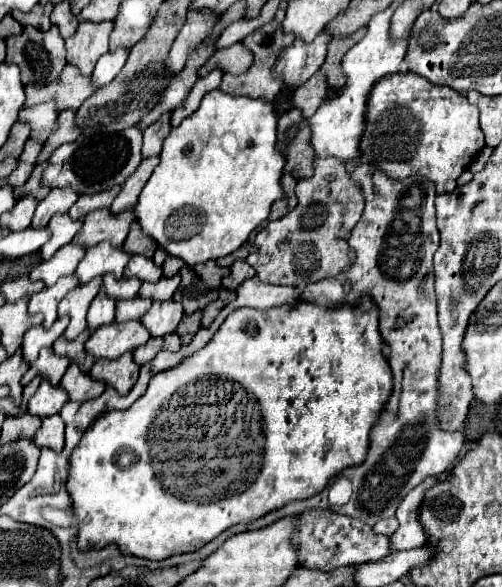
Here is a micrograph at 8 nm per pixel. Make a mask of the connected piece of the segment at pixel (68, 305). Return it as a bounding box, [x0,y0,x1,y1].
[58,277,102,339]

